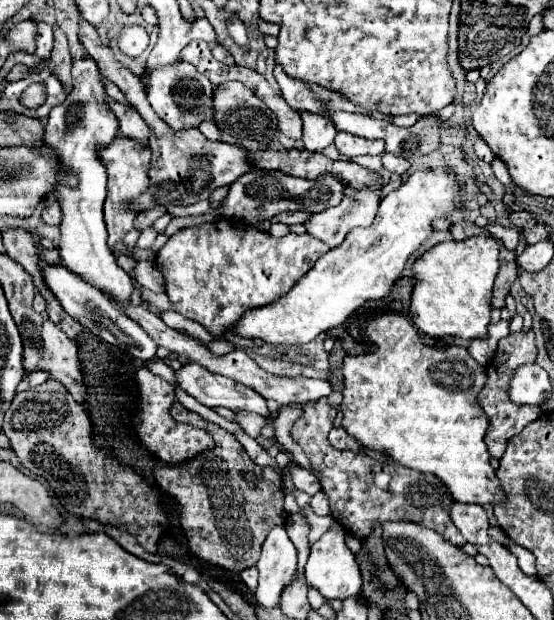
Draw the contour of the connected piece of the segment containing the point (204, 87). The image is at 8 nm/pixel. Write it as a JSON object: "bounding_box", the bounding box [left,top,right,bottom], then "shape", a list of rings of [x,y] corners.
{"bounding_box":[142,62,212,128],"shape":[[[174,62],[170,66],[162,66],[156,70],[142,70],[142,82],[146,86],[148,102],[154,112],[170,124],[170,128],[198,128],[202,120],[212,120],[212,84],[188,62]]]}

